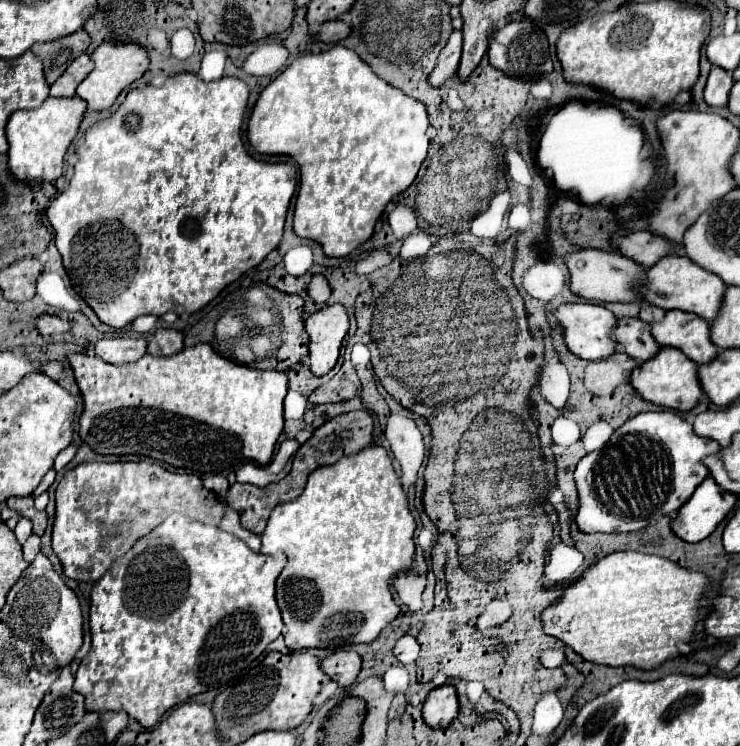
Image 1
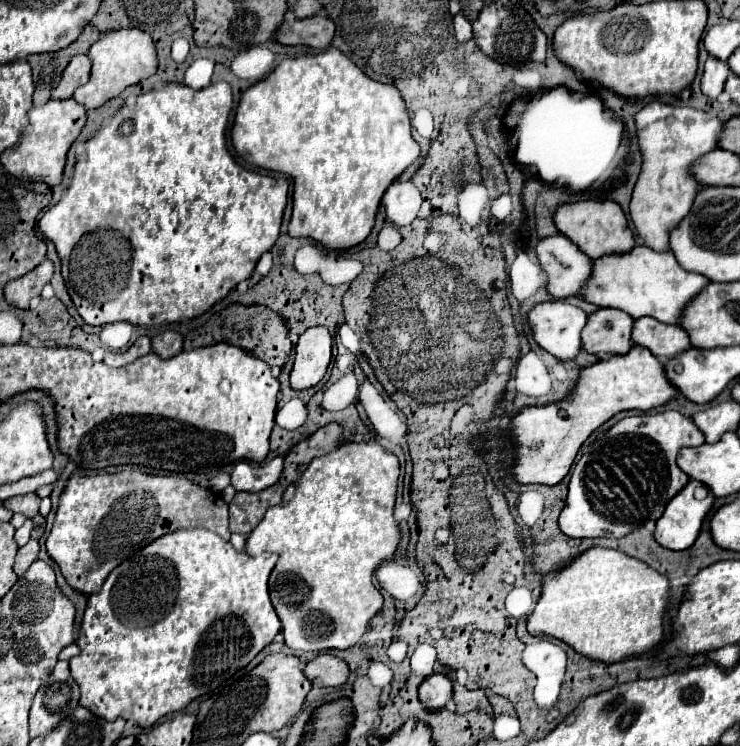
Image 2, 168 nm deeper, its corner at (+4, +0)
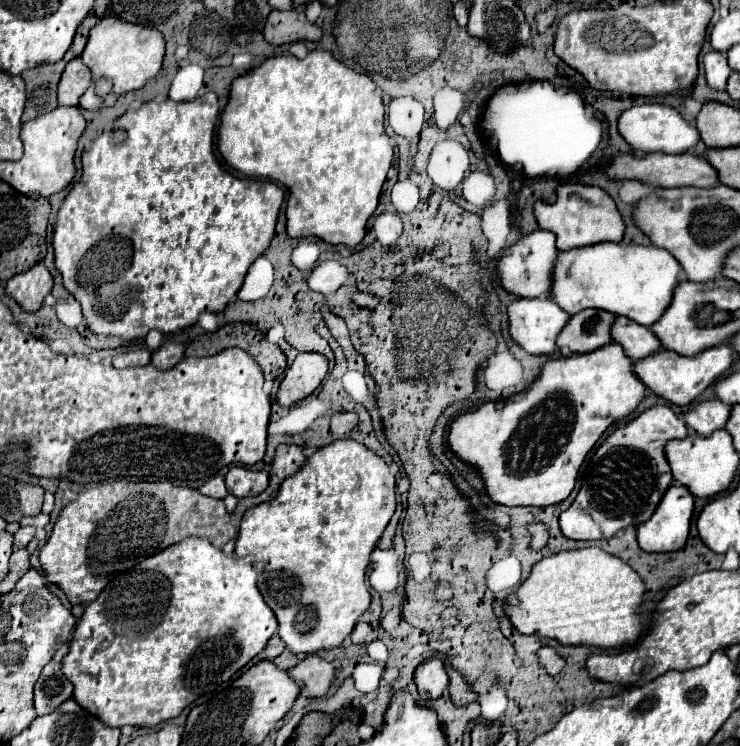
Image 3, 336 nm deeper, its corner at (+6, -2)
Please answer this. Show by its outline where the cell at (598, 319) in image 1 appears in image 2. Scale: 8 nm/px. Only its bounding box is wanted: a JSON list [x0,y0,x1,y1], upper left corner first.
[529,300,587,360]

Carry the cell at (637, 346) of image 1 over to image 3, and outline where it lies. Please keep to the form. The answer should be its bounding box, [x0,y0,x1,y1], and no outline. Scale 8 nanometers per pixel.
[557,310,613,354]

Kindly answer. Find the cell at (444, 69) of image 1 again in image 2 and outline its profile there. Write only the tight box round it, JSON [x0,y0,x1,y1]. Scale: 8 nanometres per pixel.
[455,12,473,42]

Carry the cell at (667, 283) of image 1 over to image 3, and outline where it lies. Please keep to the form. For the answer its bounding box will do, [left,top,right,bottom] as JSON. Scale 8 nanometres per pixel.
[551,244,681,326]

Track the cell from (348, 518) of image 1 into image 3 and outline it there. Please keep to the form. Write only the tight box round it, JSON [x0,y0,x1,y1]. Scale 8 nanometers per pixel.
[235,438,395,654]

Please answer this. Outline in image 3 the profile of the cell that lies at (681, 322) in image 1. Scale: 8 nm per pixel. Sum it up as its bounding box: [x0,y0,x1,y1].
[611,316,661,360]

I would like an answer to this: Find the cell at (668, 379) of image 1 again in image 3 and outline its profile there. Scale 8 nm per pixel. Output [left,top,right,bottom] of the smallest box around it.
[447,342,645,508]

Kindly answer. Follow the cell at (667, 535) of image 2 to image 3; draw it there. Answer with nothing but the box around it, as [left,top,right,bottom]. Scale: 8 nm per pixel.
[637,484,693,552]

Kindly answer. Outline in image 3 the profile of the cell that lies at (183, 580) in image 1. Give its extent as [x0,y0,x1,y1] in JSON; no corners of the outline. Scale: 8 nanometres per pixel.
[63,538,277,728]

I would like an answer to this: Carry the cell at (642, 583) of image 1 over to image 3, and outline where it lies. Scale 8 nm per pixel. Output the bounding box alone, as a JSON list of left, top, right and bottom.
[503,548,643,648]

